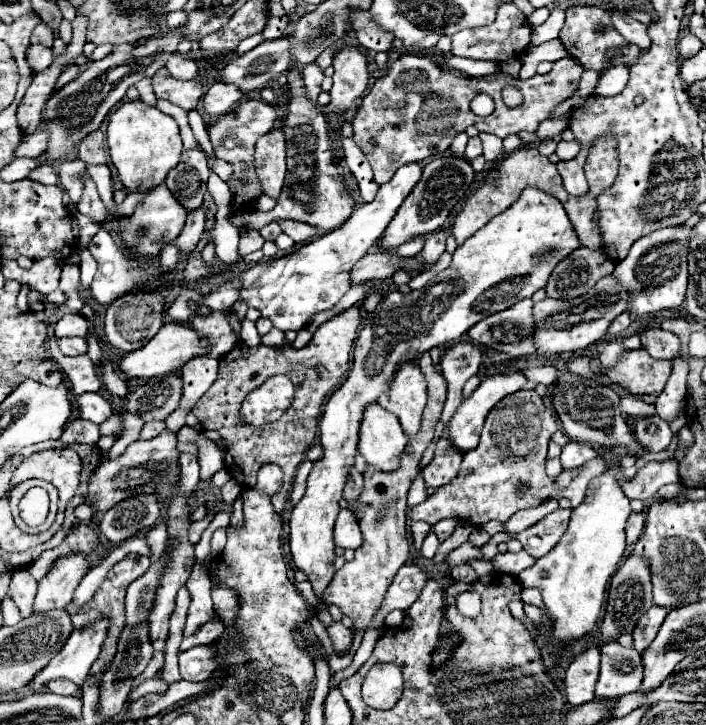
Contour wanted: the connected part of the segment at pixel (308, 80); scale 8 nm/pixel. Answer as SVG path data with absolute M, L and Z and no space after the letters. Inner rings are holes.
M315 63L305 65L305 69L303 69L303 83L305 83L307 97L313 103L317 103L317 97L321 93L321 81L323 81L323 71Z

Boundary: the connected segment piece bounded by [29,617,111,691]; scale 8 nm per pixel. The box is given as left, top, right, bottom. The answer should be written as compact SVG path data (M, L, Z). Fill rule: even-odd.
M99 617L99 621L91 623L87 629L75 629L61 649L61 653L29 683L33 691L41 691L41 687L51 679L69 679L75 685L83 685L89 675L91 665L97 661L103 641L107 639L109 617Z

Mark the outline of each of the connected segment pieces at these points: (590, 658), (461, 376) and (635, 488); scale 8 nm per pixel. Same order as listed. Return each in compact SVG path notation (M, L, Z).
M599 649L583 651L569 667L565 677L565 693L571 705L583 705L595 699L595 683L599 677Z
M461 339L445 349L441 357L443 375L447 381L447 401L441 415L445 423L449 423L451 415L461 405L463 401L461 389L465 381L479 371L479 365L481 365L481 349L479 345L471 345L471 341L467 339Z
M651 461L647 463L633 481L625 481L623 471L619 471L619 477L623 479L623 491L629 499L651 499L655 497L655 493L659 491L659 487L667 485L667 483L679 483L679 471L677 471L679 463L673 461Z

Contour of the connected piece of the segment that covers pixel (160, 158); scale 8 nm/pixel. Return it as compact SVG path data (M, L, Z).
M141 99L123 103L109 117L107 145L117 175L127 191L151 191L161 185L167 173L179 163L179 157L183 153L177 121L161 113L157 107L145 105Z

